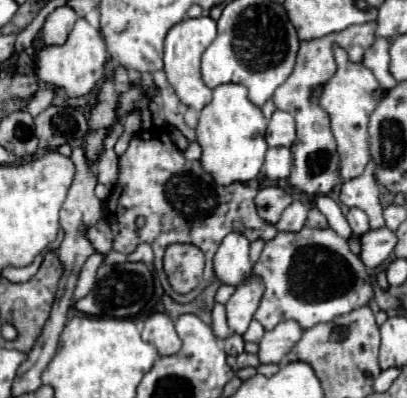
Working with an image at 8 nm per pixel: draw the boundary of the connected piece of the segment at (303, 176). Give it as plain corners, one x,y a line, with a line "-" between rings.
367,22
361,26
349,26
343,32
335,32
317,40
301,42
295,68
291,76
275,90
273,102
279,110
289,112
297,122
297,140
291,146
293,154
293,168
289,182
291,186
299,188
305,194
329,194
333,186
339,182
339,156
335,138
329,130
329,118
319,108
317,96
321,92
321,84
325,84
337,70
337,62
333,56
333,46
343,48
349,54
351,62
361,62
365,50
375,42
375,22

